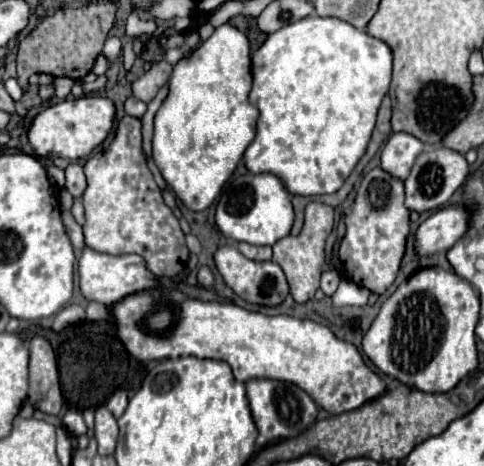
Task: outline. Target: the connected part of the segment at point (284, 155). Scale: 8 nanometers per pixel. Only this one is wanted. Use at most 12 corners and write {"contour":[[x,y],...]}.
{"contour":[[310,15],[250,59],[250,173],[336,193],[390,47]]}

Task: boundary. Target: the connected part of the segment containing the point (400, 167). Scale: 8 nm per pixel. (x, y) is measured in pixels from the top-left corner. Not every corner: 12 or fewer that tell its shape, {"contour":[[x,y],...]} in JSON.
{"contour":[[394,133],[380,167],[404,181],[422,153],[414,135]]}

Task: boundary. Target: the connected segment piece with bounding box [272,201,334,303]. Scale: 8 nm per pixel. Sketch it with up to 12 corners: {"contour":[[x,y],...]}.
{"contour":[[314,201],[302,231],[272,245],[296,303],[320,287],[334,209]]}

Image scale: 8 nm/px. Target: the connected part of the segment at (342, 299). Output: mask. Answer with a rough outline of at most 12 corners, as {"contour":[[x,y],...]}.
{"contour":[[342,281],[332,295],[336,307],[366,305],[370,289]]}

